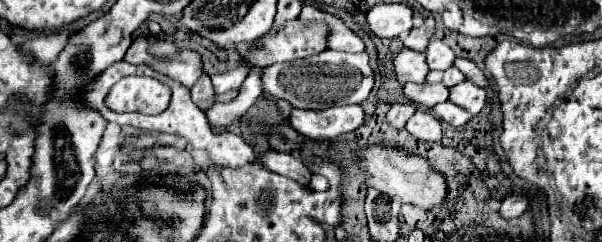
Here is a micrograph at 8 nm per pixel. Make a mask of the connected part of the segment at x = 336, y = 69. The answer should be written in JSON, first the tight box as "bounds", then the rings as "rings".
{"bounds":[264,50,374,110],"rings":[[[324,50],[314,54],[314,58],[302,58],[298,62],[282,62],[272,64],[264,70],[264,94],[286,100],[292,108],[300,110],[328,110],[334,106],[346,104],[362,104],[372,86],[374,72],[368,66],[368,54],[350,54],[350,52],[334,52]]]}

